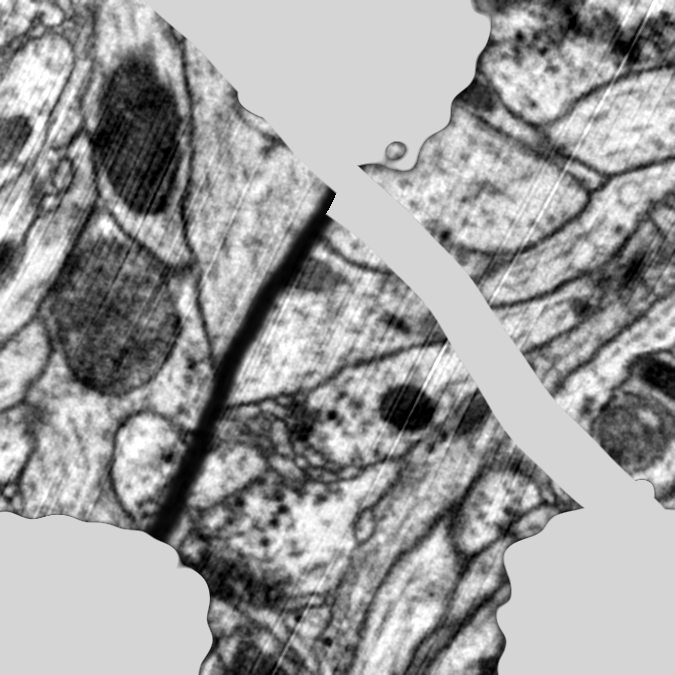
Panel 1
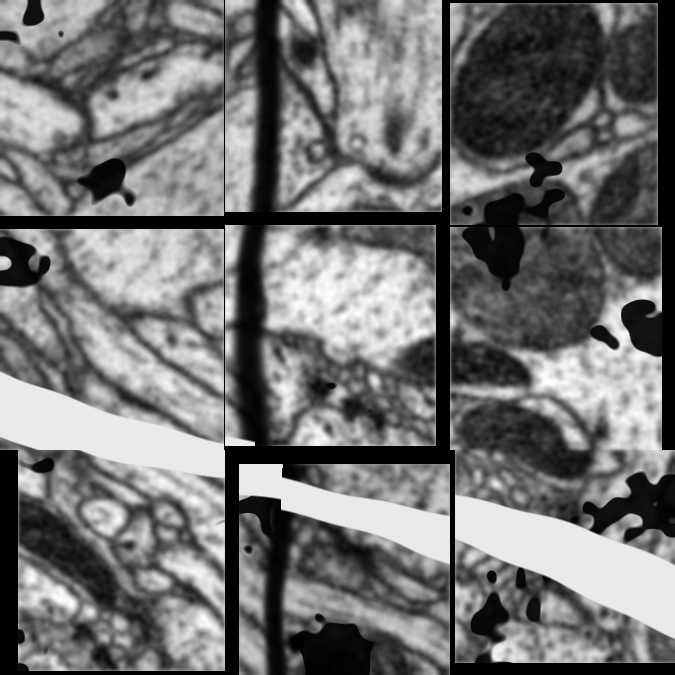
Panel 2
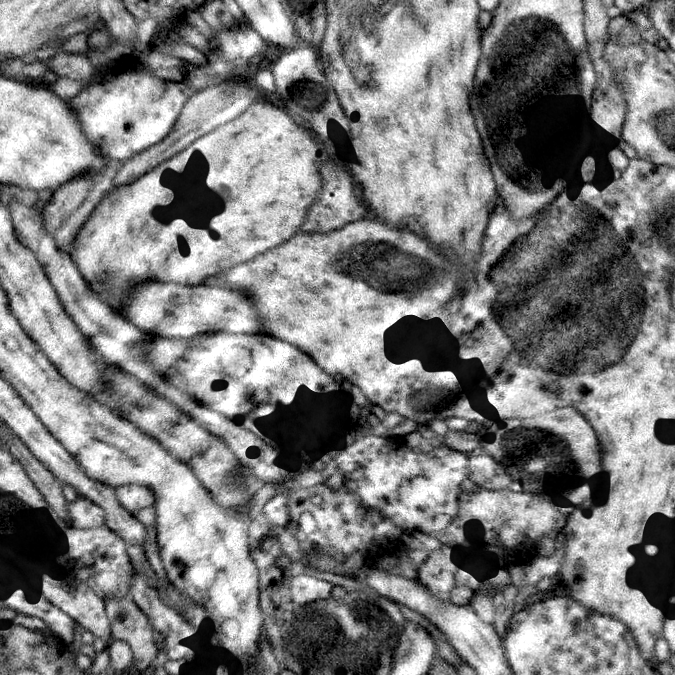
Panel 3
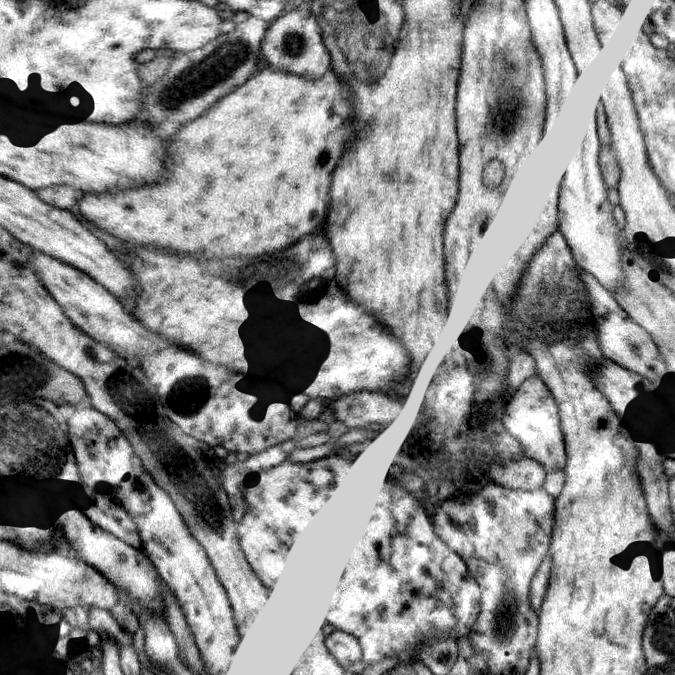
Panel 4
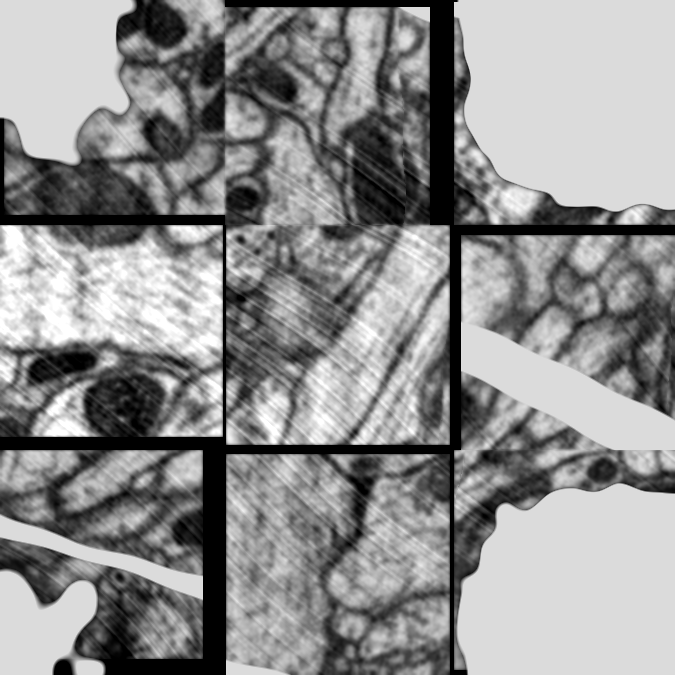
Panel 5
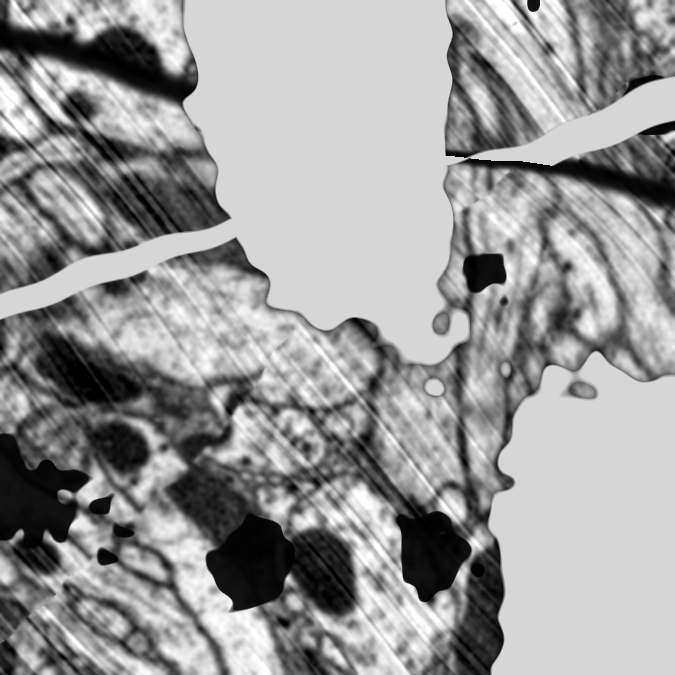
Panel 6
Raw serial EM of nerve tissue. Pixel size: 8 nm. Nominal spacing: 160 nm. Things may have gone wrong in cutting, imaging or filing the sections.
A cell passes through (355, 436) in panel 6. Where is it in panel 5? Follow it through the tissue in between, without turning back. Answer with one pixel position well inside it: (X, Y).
(351, 627)

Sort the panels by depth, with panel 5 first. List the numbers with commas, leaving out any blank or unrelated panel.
5, 6, 4, 1, 3, 2

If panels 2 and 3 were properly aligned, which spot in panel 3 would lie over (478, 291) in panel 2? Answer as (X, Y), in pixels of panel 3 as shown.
(534, 321)

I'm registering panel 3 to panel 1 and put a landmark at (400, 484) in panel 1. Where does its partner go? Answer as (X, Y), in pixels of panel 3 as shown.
(244, 467)

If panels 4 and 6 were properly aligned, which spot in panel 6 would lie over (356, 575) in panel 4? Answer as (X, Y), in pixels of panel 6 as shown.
(346, 581)

